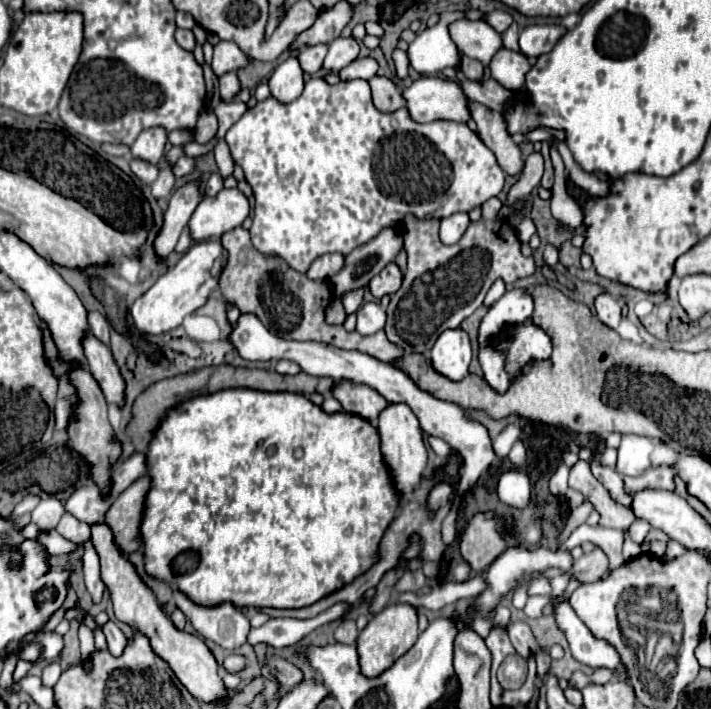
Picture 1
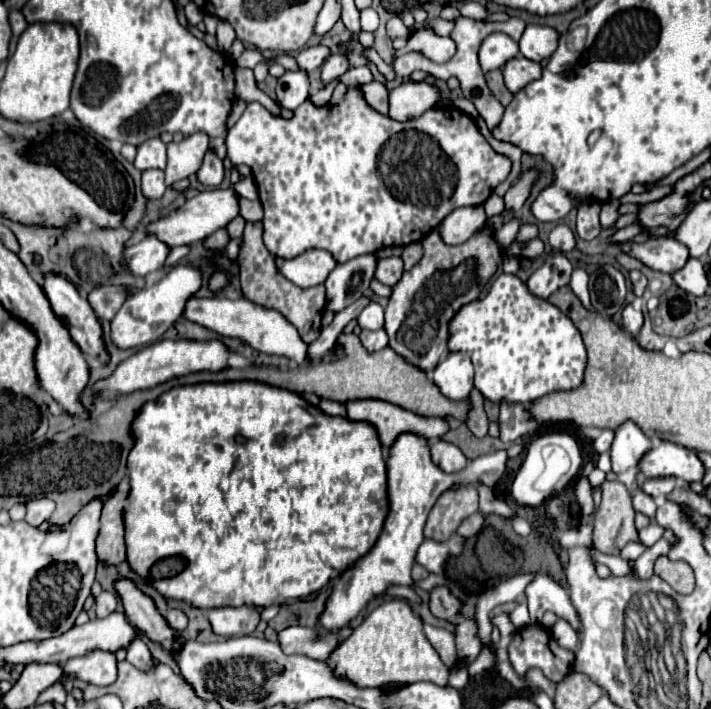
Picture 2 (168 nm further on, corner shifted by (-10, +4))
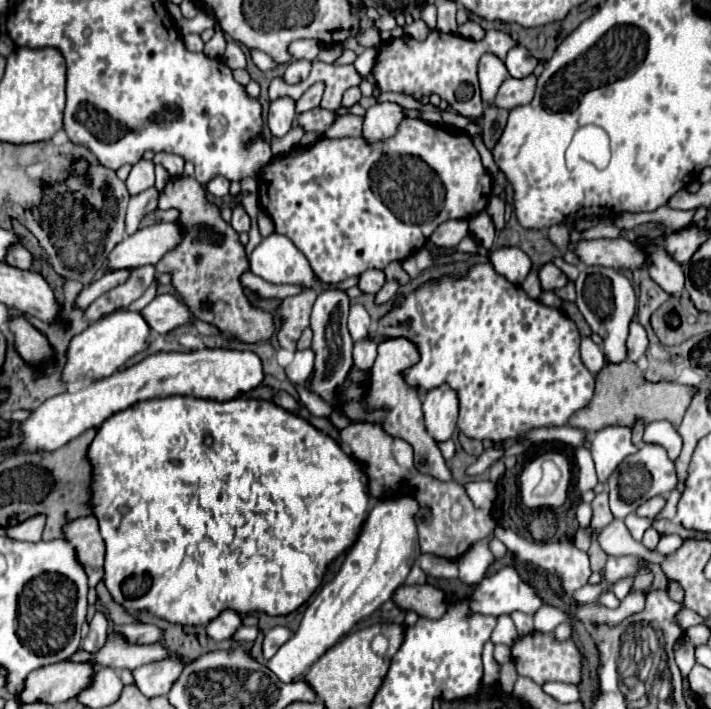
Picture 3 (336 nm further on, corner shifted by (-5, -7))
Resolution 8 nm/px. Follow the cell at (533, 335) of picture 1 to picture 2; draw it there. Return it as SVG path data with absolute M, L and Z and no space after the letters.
M498 273L484 299L476 299L460 307L448 323L448 335L448 351L462 351L470 357L474 365L474 387L492 403L506 401L510 405L532 405L548 393L570 391L582 385L588 359L580 331L556 305L532 295L526 283L516 275Z

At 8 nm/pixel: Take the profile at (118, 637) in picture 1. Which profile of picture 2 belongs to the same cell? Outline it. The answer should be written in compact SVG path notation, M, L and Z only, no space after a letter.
M140 639L140 641L134 641L130 647L128 647L128 657L126 657L136 669L140 669L140 671L150 671L154 665L156 665L156 661L154 661L154 657L152 657L152 653L148 651L148 647L146 647L146 643Z

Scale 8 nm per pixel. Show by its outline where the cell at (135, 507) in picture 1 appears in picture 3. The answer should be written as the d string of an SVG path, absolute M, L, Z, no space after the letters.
M85 516L69 522L63 532L77 550L77 560L83 564L89 576L89 586L95 588L103 580L105 566L105 544L99 532L99 522L95 516Z

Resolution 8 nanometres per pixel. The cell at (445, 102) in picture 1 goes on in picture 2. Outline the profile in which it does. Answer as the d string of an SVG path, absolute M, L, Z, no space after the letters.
M404 81L388 93L388 117L394 121L410 121L420 113L436 107L440 101L440 91L428 81Z

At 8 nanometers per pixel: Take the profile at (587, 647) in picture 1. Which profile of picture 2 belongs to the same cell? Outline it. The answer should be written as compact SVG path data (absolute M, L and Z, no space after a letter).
M534 573L534 579L526 585L524 595L528 601L532 623L540 625L544 611L554 611L558 617L566 619L576 631L580 631L582 623L568 597L568 591L560 583L556 583L552 577L544 573Z

